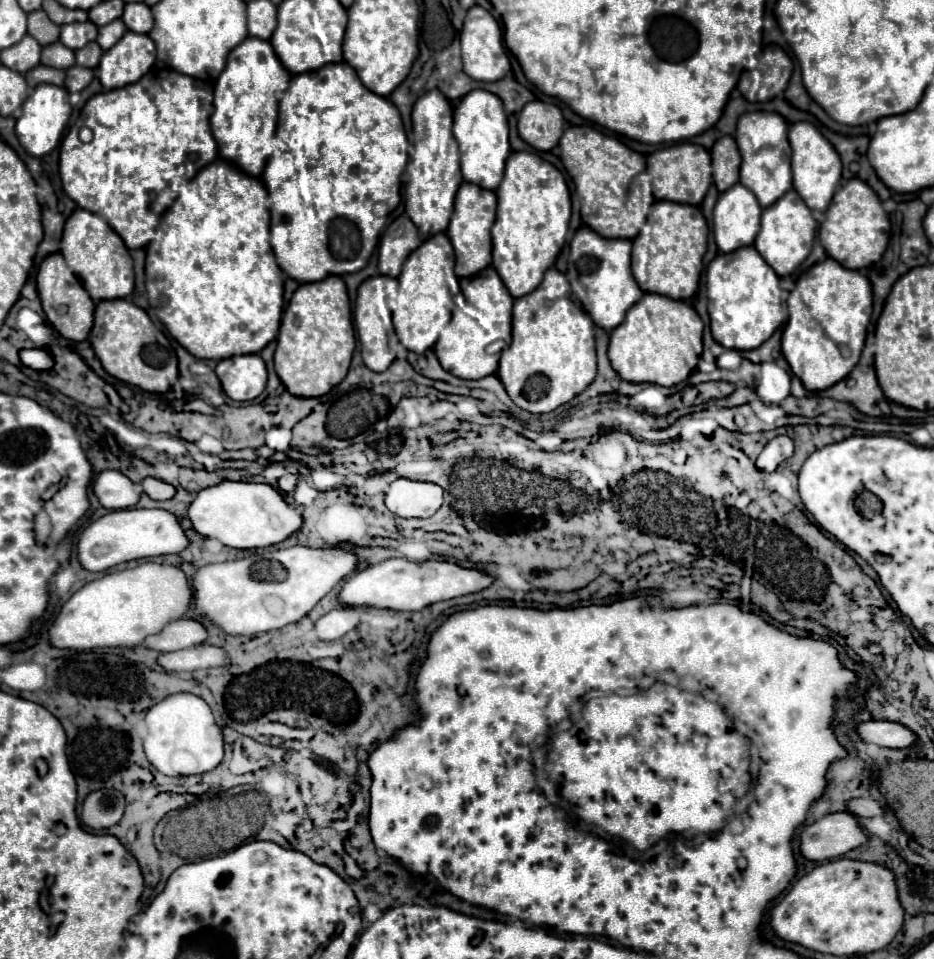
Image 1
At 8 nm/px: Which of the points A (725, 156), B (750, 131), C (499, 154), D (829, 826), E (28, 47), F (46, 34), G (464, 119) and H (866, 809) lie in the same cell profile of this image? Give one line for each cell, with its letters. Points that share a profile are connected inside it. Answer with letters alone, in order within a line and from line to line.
A
B
C G
D
E
F
H

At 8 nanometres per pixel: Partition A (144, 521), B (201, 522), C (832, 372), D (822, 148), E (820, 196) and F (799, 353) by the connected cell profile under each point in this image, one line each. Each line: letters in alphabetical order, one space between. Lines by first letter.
A
B
C F
D E

